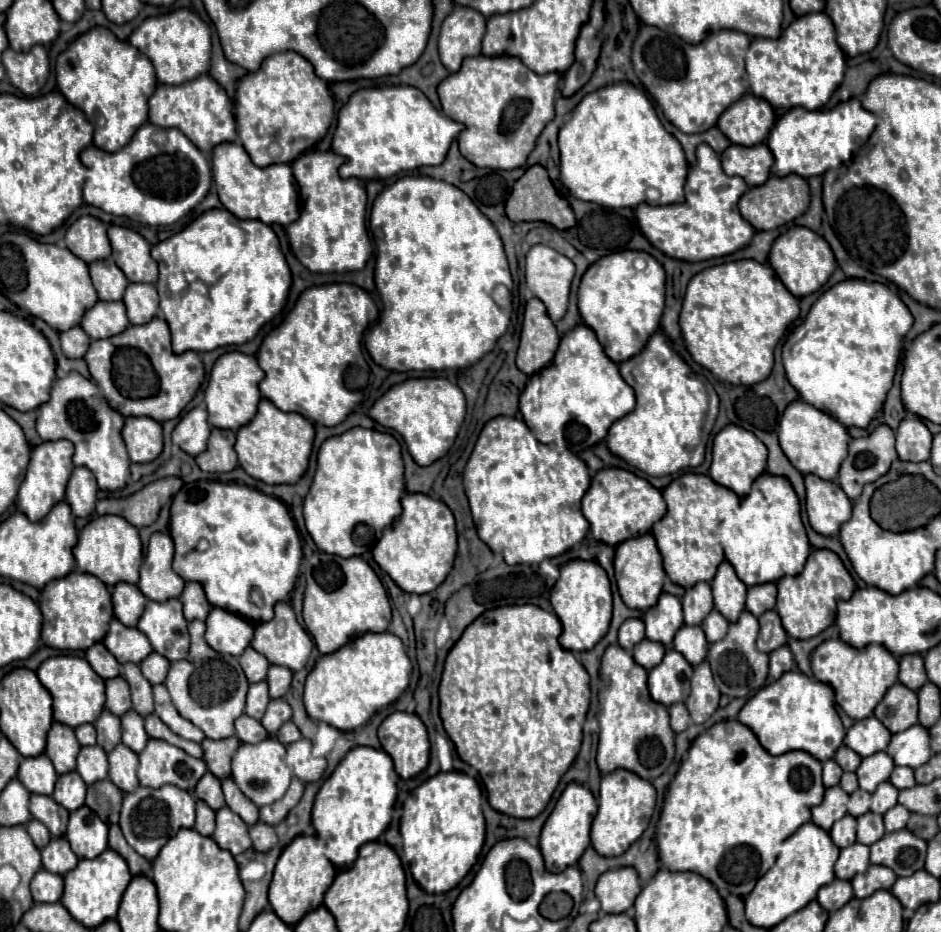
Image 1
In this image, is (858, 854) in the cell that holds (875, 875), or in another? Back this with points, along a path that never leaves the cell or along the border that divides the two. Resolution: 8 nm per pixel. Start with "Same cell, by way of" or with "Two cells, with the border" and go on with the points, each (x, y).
Two cells, with the border (851, 881), (852, 878), (854, 878), (854, 876), (857, 876), (859, 873), (866, 872), (866, 870), (870, 867), (871, 863)

